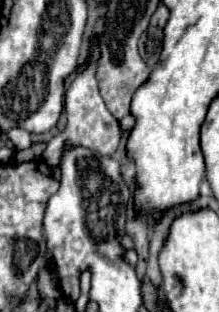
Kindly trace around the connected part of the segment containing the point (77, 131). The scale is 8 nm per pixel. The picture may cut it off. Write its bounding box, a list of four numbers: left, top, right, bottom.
[41,42,121,168]

